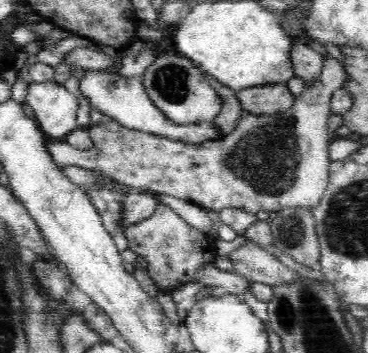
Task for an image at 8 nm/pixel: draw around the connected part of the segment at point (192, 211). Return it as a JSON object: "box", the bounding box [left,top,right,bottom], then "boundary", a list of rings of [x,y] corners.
{"box":[139,189,213,235],"boundary":[[[147,189],[139,191],[148,192],[149,194],[156,196],[157,200],[160,200],[161,205],[167,205],[169,209],[173,209],[177,214],[181,215],[185,221],[193,226],[193,228],[203,230],[203,232],[208,235],[213,231],[213,221],[211,221],[211,218],[207,215],[208,209],[159,192],[153,193]]]}

